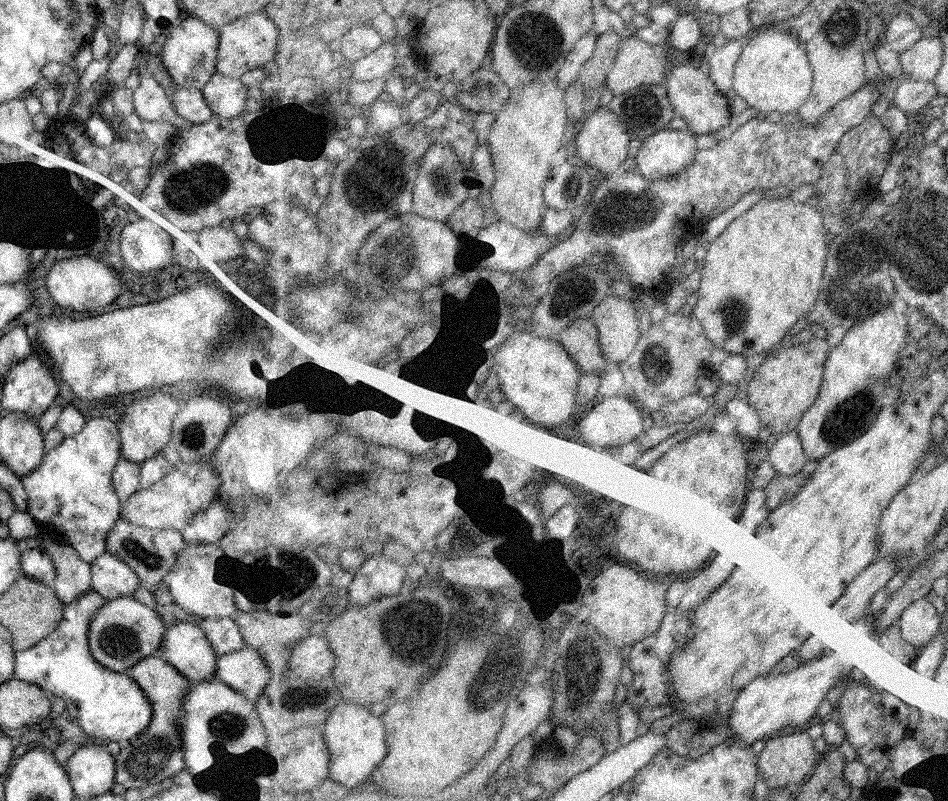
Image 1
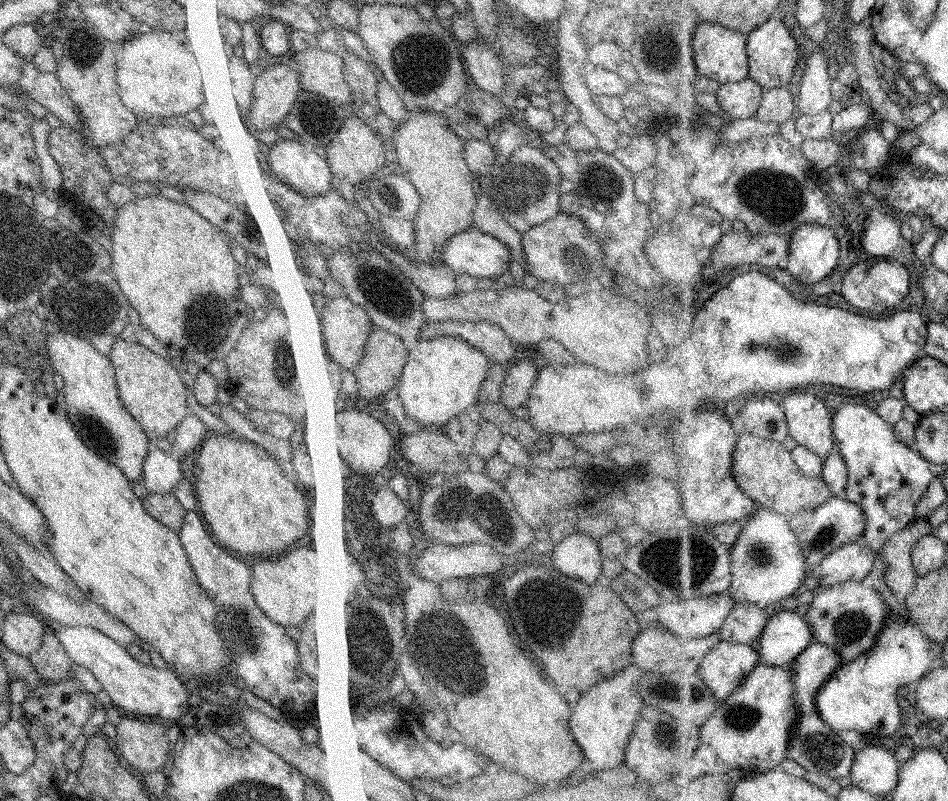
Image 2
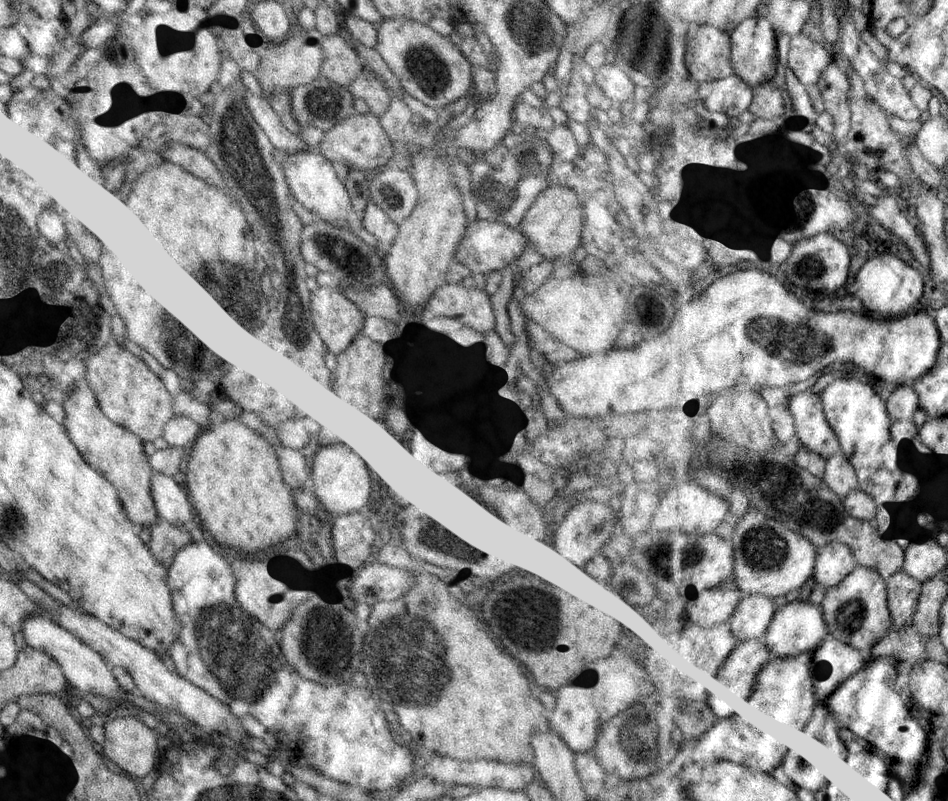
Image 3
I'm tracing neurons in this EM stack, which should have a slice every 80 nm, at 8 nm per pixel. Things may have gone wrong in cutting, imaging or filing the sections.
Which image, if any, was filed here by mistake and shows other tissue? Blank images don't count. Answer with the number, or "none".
none

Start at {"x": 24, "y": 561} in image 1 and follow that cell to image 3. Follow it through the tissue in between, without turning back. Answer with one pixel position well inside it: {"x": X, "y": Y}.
{"x": 925, "y": 559}

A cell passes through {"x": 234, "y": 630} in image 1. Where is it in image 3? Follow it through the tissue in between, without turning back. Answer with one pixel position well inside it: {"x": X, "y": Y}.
{"x": 753, "y": 618}

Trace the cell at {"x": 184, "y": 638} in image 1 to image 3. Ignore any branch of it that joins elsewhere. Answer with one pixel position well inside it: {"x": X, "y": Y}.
{"x": 798, "y": 630}

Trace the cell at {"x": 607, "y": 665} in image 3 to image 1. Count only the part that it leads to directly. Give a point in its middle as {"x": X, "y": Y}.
{"x": 356, "y": 741}

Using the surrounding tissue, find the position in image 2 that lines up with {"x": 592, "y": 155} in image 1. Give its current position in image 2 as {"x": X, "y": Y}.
{"x": 367, "y": 165}

